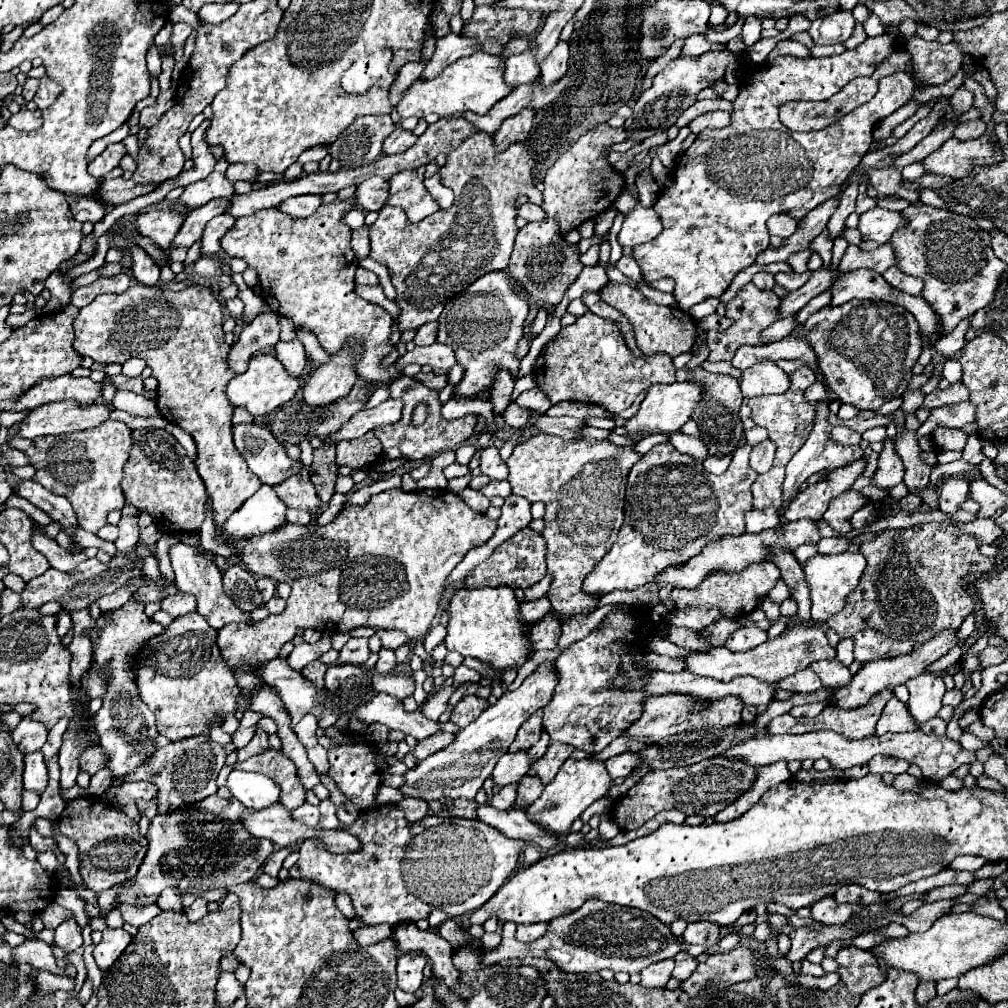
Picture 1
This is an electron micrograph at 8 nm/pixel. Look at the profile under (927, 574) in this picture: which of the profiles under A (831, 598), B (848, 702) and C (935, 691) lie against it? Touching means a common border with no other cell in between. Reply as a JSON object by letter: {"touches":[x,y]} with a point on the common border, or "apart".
{"A":{"touches":[854,588]},"B":{"touches":[939,634]},"C":"apart"}

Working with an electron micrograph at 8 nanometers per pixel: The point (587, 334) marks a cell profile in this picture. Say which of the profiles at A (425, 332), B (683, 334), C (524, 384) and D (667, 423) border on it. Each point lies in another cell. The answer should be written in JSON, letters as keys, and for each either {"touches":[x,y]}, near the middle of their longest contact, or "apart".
{"A":"apart","B":{"touches":[657,353]},"C":{"touches":[535,379]},"D":{"touches":[660,383]}}

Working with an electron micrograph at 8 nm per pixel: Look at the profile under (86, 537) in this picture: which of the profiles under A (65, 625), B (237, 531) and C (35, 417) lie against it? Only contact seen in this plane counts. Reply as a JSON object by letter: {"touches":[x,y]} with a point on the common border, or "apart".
{"A":"apart","B":"apart","C":"apart"}

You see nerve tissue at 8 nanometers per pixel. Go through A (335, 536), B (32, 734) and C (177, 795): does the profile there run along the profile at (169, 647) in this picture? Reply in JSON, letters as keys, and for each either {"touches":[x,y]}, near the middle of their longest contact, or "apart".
{"A":{"touches":[222,653]},"B":"apart","C":{"touches":[188,738]}}

